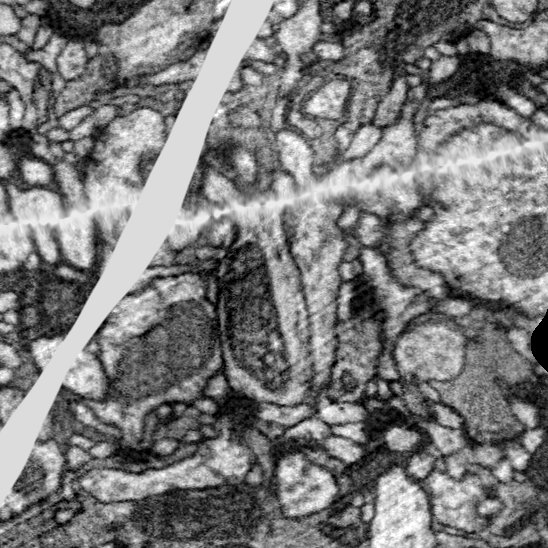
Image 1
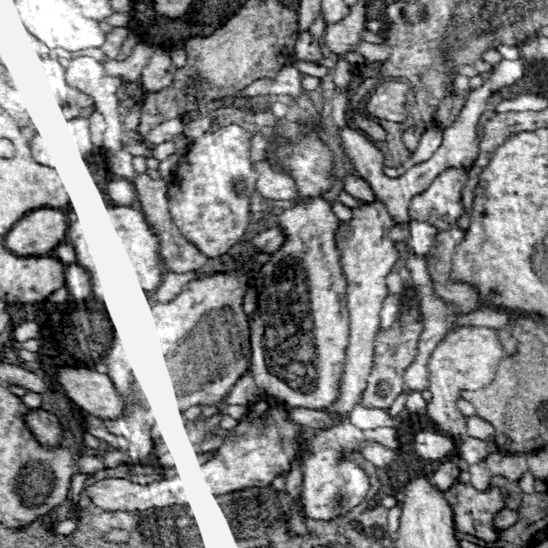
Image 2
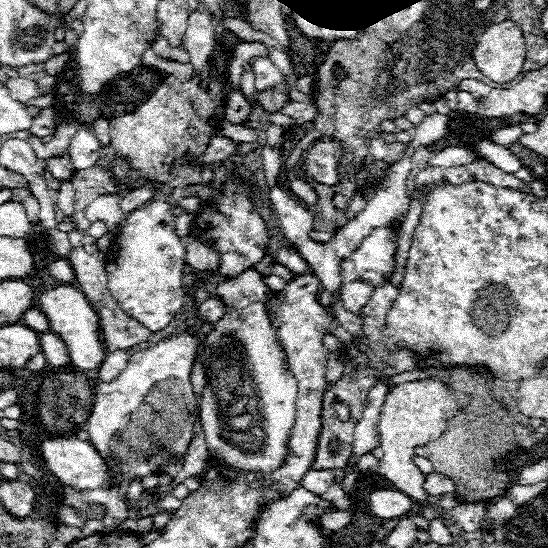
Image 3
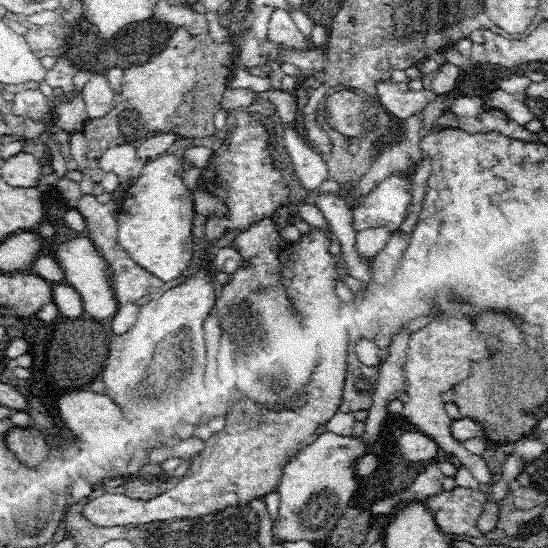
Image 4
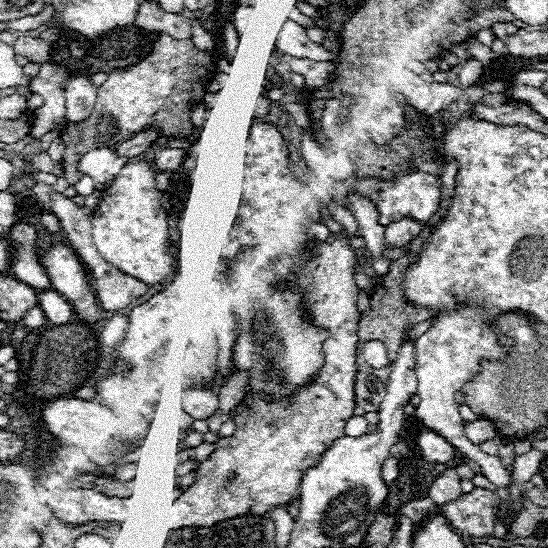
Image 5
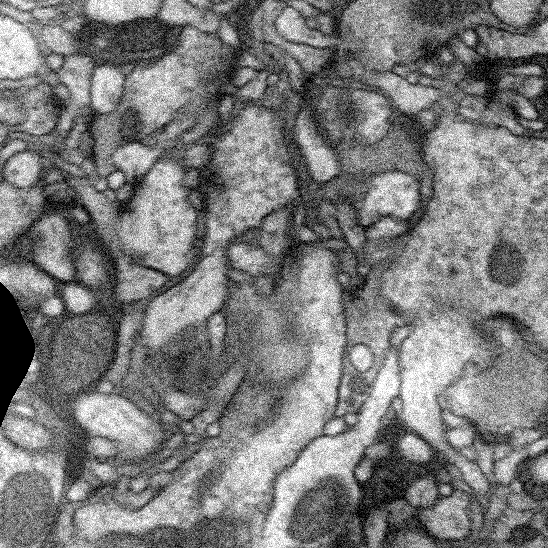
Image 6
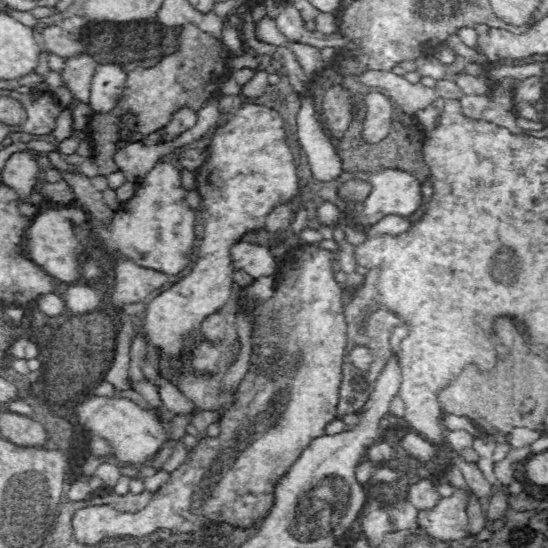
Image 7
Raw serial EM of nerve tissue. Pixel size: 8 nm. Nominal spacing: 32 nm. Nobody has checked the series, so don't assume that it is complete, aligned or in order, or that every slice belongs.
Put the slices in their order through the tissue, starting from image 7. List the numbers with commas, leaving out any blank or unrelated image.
7, 6, 5, 4, 3, 2, 1

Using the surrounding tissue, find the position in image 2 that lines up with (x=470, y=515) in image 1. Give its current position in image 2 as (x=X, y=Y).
(x=492, y=524)

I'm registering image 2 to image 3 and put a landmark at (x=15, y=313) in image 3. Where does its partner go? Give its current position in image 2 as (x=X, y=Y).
(x=45, y=243)

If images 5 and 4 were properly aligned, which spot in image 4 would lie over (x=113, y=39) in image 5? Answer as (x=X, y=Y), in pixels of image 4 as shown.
(x=130, y=34)

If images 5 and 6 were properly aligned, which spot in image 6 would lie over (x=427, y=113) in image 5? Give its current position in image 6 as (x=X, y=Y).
(x=409, y=115)

